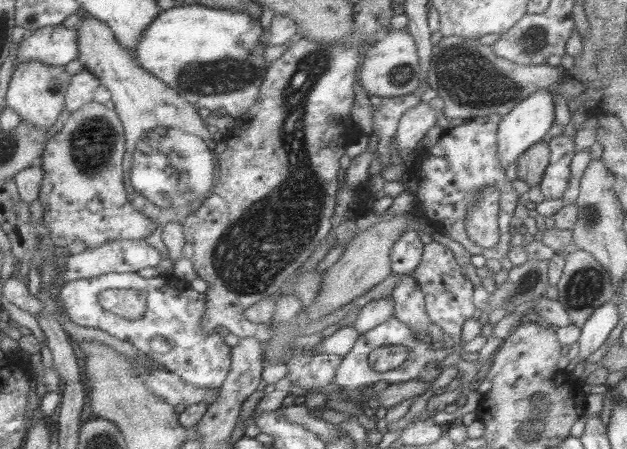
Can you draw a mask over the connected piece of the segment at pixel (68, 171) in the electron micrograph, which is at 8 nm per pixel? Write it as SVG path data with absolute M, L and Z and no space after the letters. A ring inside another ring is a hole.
M94 101L77 111L71 114L64 128L50 140L44 156L47 174L40 201L46 208L47 226L51 228L57 246L71 246L81 240L88 247L97 248L109 241L149 238L159 230L161 224L134 206L135 188L132 180L129 180L132 173L126 166L129 162L129 136L118 110L111 110L105 104Z

